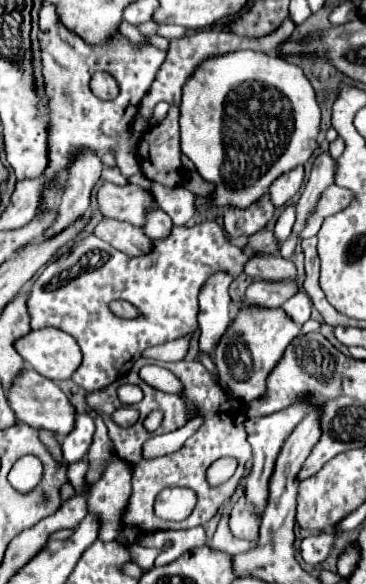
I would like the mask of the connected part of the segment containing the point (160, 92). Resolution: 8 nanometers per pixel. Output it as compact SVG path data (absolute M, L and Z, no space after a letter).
M286 18L276 32L270 32L266 36L258 36L258 38L250 38L250 36L238 36L234 32L222 32L222 30L196 30L196 32L188 32L184 38L180 40L170 40L170 50L168 56L162 64L162 68L156 74L156 80L152 84L152 88L146 92L146 96L142 98L142 106L140 106L140 114L150 122L152 110L158 102L168 102L172 106L180 106L182 100L182 86L186 84L186 80L190 78L190 74L194 74L194 70L198 68L198 64L202 64L208 58L216 58L222 56L226 52L236 52L236 50L256 50L256 52L274 52L278 48L278 44L282 44L284 40L290 38L290 34L294 32L294 22L292 18Z

